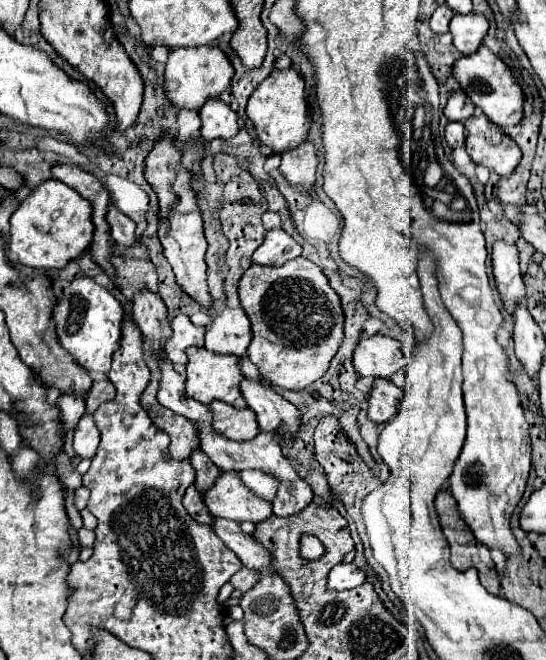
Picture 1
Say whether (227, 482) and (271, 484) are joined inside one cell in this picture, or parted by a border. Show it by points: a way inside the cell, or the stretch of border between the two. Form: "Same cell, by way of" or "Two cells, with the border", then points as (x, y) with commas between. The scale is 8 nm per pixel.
Two cells, with the border (238, 473), (243, 484), (252, 493), (260, 496), (263, 500), (272, 502)

